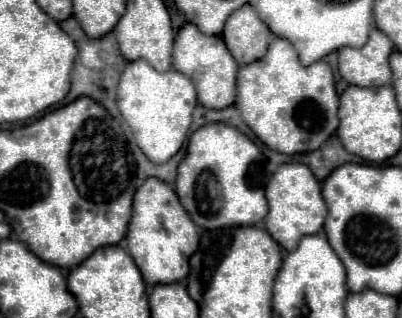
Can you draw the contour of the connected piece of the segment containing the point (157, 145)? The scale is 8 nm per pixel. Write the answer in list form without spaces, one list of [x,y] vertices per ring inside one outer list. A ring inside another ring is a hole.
[[[146,60],[128,62],[120,76],[116,104],[130,126],[138,148],[150,162],[168,162],[182,148],[188,128],[192,124],[192,112],[196,108],[196,88],[192,80],[178,70],[158,72]]]

